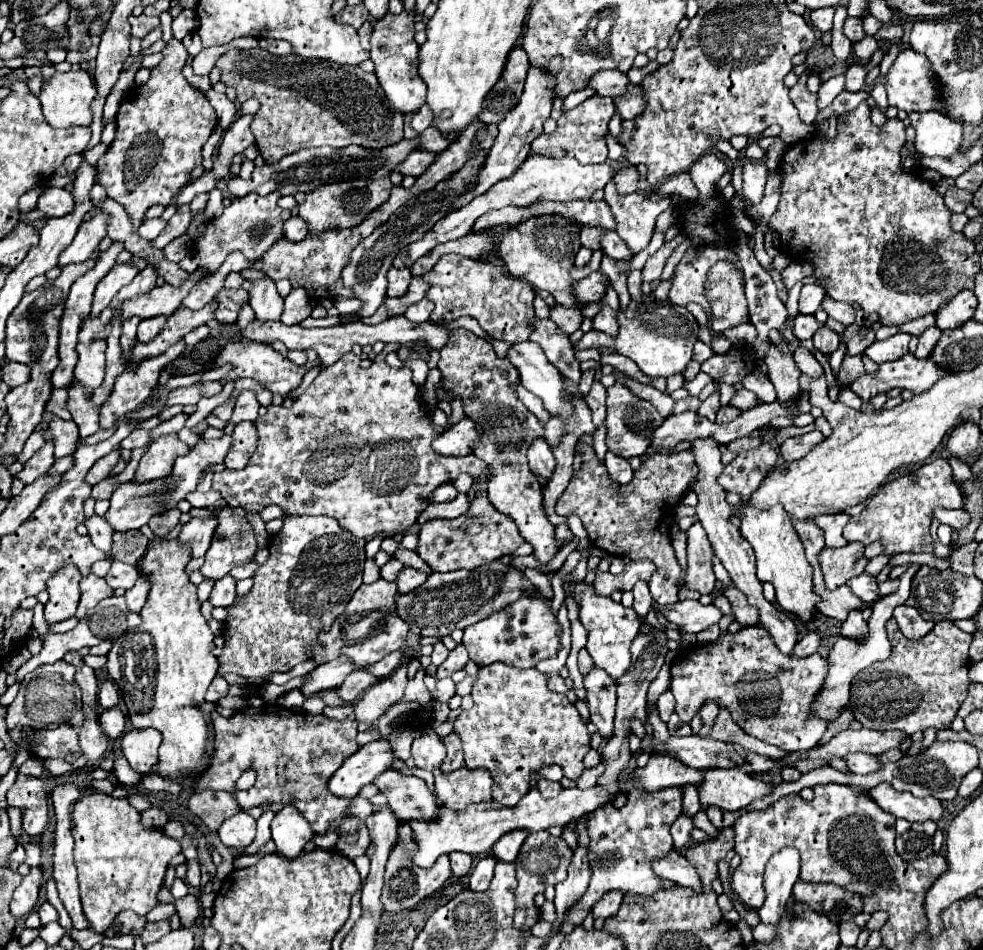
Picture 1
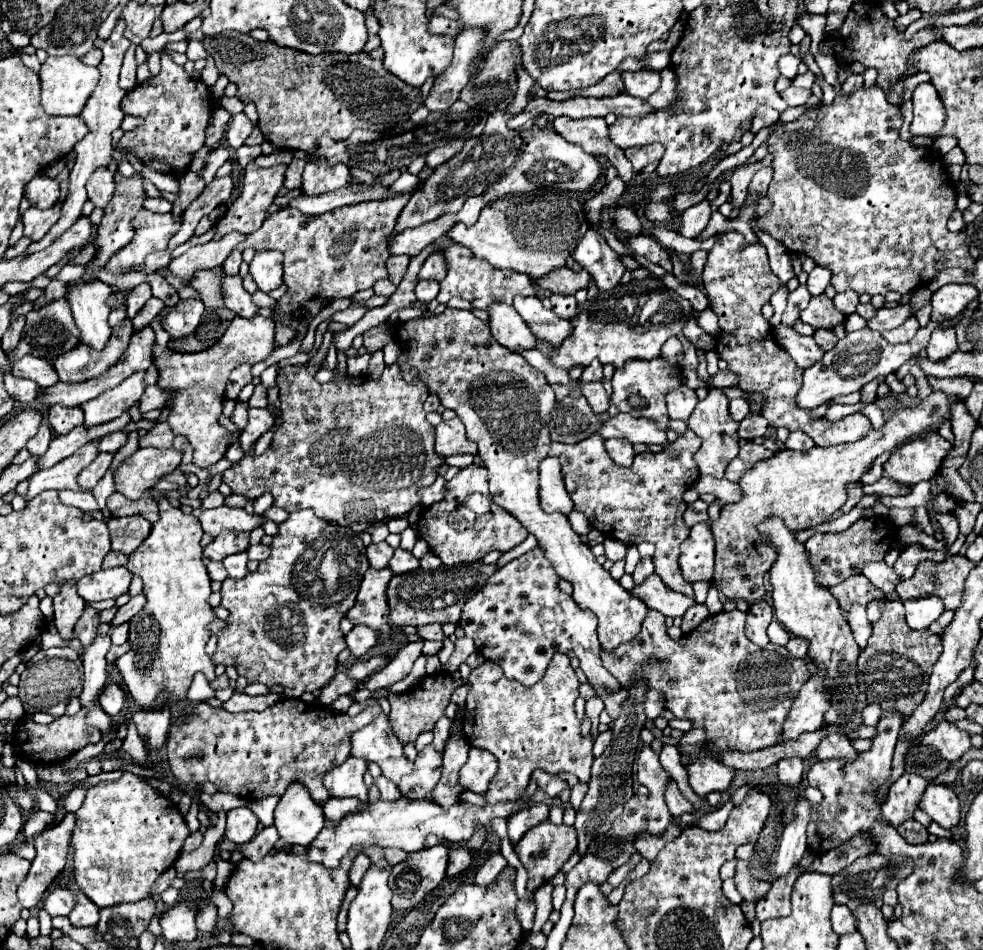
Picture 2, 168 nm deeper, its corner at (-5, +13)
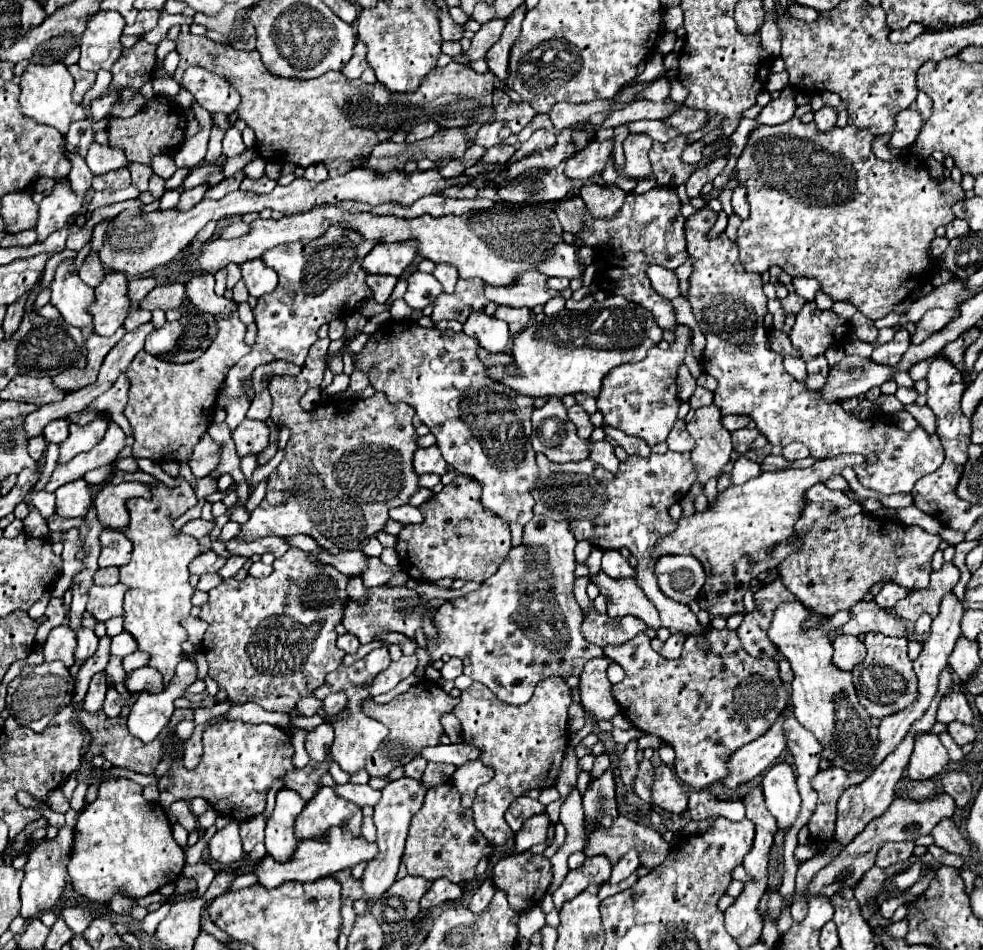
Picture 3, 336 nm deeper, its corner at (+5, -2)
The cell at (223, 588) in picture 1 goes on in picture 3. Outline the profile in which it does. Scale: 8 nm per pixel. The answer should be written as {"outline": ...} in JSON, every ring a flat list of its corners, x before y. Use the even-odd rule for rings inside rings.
{"outline":[[232,555,232,557,228,559,228,563,218,571,218,575,220,575,224,581,226,581,226,579,232,579,232,577,242,569,244,563,246,563,246,557,234,557,234,555]]}

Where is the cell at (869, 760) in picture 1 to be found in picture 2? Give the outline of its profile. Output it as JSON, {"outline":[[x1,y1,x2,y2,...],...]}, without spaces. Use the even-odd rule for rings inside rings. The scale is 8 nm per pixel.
{"outline":[[832,732,832,736,824,736,824,740,820,742,820,748,816,748,814,756,818,760,830,760,830,758,854,760,858,756,858,752,854,752,850,740,844,734]]}

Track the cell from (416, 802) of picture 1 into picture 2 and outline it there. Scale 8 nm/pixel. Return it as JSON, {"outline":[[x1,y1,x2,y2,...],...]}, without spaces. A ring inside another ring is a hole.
{"outline":[[380,714,366,728,352,732,352,756,376,762,382,768,382,774,394,784,400,782,404,774,414,770,414,764,404,758,402,744,392,734,392,726,386,714]]}

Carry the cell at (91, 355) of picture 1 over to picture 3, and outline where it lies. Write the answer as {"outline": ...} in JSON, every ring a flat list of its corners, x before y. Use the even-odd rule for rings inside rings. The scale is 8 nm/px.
{"outline":[[64,261,56,277,50,285,52,289,52,299,50,303,60,311,62,319,68,325,74,325,82,331,82,337,88,339,94,331,92,325,92,315,90,315,90,305,94,303,94,289,88,287,76,273,70,273,74,269,74,261]]}

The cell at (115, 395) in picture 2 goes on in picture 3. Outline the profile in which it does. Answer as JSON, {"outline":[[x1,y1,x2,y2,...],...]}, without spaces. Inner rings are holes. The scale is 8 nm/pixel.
{"outline":[[100,415,98,419,90,421,88,425,80,427,70,423,70,435,68,439,60,445,60,457,58,463,68,463,70,459,74,459,78,453,82,451,90,451,106,433,110,423,110,415]]}

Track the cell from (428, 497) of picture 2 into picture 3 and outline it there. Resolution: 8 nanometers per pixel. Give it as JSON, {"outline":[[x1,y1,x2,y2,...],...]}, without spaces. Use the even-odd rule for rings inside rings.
{"outline":[[400,505,400,507,394,507,390,509,390,517,394,521,400,521,400,523,422,523,422,511,418,507,412,507,412,505]]}

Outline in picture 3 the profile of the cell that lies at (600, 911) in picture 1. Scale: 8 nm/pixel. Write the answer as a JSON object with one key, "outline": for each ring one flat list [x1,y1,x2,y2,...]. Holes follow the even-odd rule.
{"outline":[[628,851,626,853,626,859,620,859,616,865,614,865,614,871,612,871,612,877,608,883,616,885,620,881,624,881,626,877,630,877,636,869,638,869,638,855,634,855,634,851]]}

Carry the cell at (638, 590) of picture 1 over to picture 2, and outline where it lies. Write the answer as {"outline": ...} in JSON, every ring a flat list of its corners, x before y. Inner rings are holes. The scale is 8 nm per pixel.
{"outline":[[648,556,648,558,642,558,642,560,638,562,632,578,634,578,636,584,642,584,650,574,654,574,654,564,652,564,652,558]]}

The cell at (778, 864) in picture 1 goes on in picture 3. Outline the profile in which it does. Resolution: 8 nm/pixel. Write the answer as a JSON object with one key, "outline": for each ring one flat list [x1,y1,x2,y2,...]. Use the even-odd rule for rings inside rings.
{"outline":[[788,763,772,765,762,779,762,789,766,807,778,821,778,829,788,833,800,813,800,793,796,789,794,769]]}

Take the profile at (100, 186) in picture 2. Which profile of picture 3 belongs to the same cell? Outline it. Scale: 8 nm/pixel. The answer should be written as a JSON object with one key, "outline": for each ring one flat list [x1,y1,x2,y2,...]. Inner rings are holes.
{"outline":[[66,155,70,161,72,161,72,171,68,173,68,179,70,179,70,185,74,189,74,193,80,197,80,199,86,199,88,195,88,189,92,187,92,171,88,169,86,161,84,159,78,159,78,155]]}

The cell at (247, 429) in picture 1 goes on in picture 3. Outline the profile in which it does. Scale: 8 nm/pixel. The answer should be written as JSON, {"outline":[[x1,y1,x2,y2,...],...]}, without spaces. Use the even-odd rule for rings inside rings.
{"outline":[[244,419,232,431,232,437,234,437,240,457,264,451,268,447,268,435,270,435,268,425,264,421,252,421,252,419]]}

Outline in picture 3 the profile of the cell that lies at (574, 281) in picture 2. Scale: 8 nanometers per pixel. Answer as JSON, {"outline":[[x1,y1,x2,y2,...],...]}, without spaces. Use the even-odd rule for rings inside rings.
{"outline":[[532,271,530,275,522,275,514,287,490,287,486,285,486,297,498,305,508,307,528,307,534,309,538,305,544,305,552,297,560,295,554,289,546,287,546,275]]}

